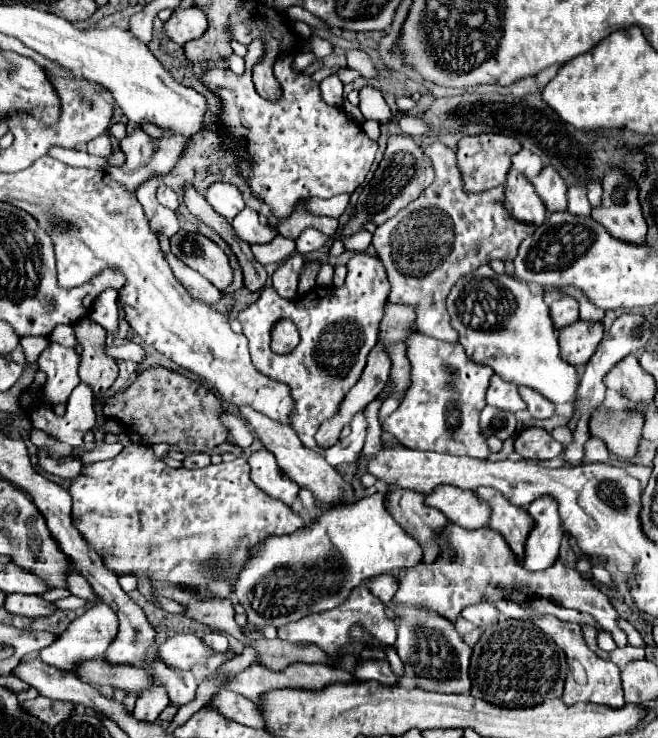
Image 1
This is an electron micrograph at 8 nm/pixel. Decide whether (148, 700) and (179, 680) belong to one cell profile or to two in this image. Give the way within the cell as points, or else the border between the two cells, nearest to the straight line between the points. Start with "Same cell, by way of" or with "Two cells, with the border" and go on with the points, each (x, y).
Two cells, with the border (155, 679), (160, 680), (164, 684), (166, 684), (170, 703)

